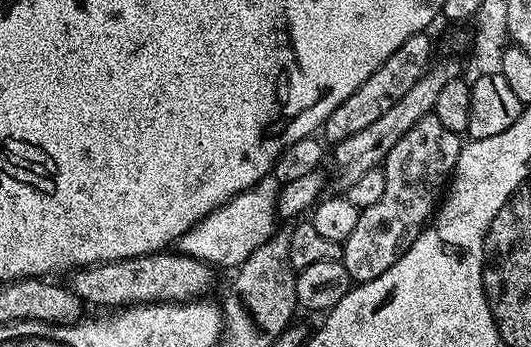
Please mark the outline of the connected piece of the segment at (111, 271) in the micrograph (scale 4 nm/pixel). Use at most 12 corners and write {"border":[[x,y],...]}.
{"border":[[166,250],[78,268],[86,305],[202,299],[213,265]]}

